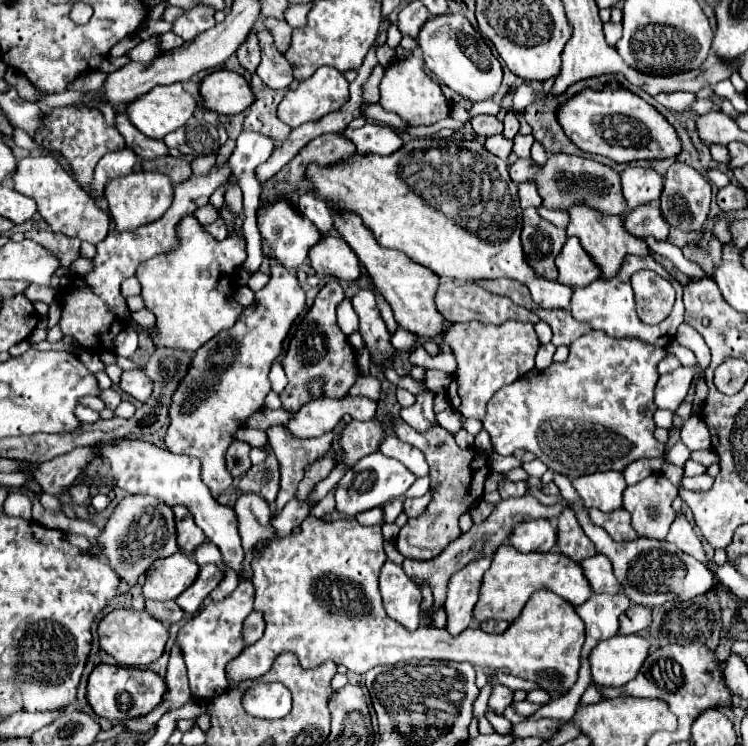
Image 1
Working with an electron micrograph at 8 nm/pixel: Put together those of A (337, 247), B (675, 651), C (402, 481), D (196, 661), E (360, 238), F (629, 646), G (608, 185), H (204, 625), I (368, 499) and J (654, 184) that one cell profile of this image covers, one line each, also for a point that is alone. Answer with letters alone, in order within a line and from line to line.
A
B
C I
D H
E
F
G
J

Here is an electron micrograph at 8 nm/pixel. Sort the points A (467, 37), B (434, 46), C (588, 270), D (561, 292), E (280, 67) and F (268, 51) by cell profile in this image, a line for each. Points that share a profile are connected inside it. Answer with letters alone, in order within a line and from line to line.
A B
C
D
E F

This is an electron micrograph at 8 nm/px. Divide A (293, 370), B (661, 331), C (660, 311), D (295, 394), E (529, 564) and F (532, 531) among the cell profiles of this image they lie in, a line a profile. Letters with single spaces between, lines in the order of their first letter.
A D
B
C
E
F

